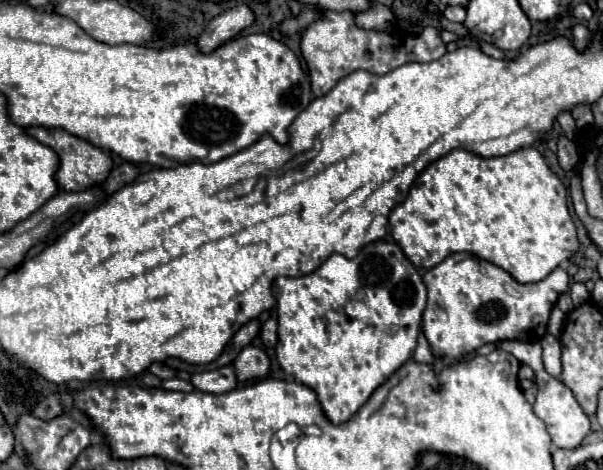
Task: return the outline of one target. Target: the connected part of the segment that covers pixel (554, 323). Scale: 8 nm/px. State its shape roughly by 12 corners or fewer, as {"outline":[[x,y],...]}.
{"outline":[[557,306],[551,312],[547,332],[562,333],[566,314]]}

